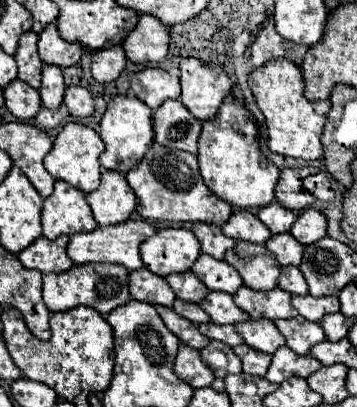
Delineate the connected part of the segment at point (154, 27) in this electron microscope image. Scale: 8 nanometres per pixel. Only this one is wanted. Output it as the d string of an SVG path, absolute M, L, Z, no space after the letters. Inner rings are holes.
M140 16L136 28L128 34L122 48L134 64L158 64L168 54L168 28L158 18Z

